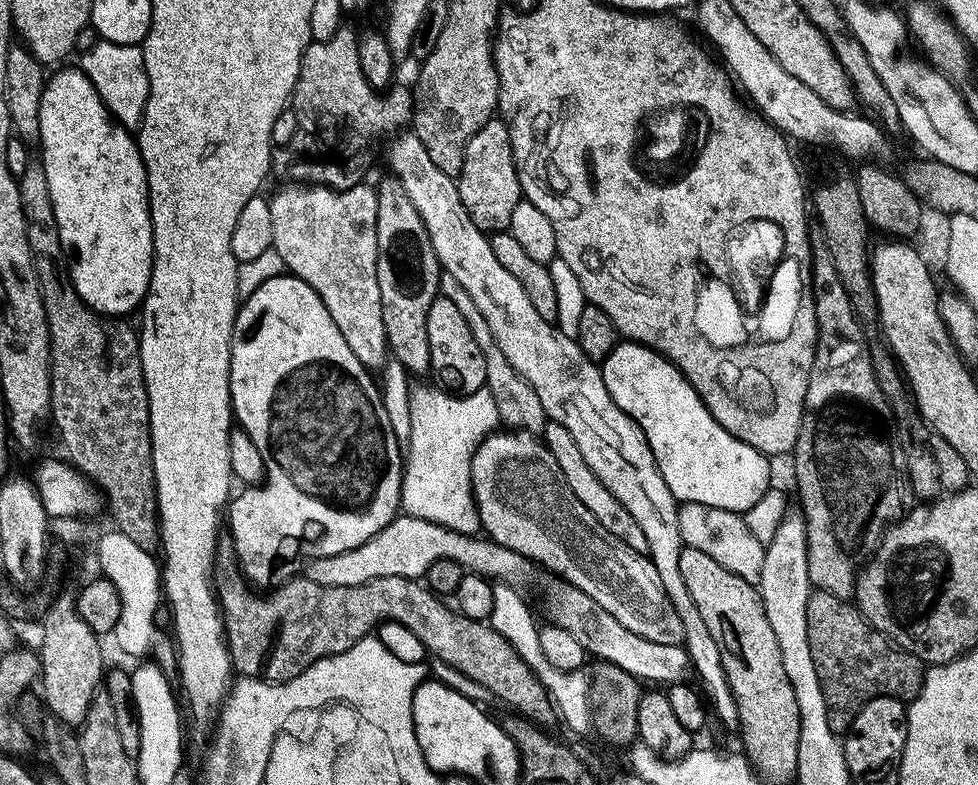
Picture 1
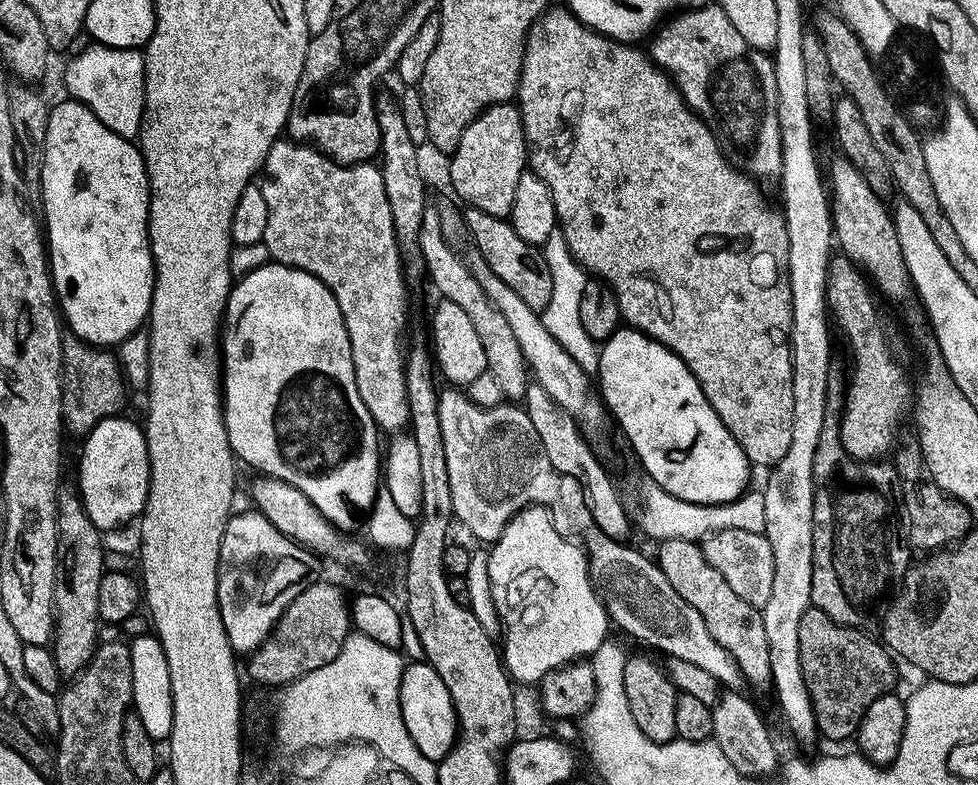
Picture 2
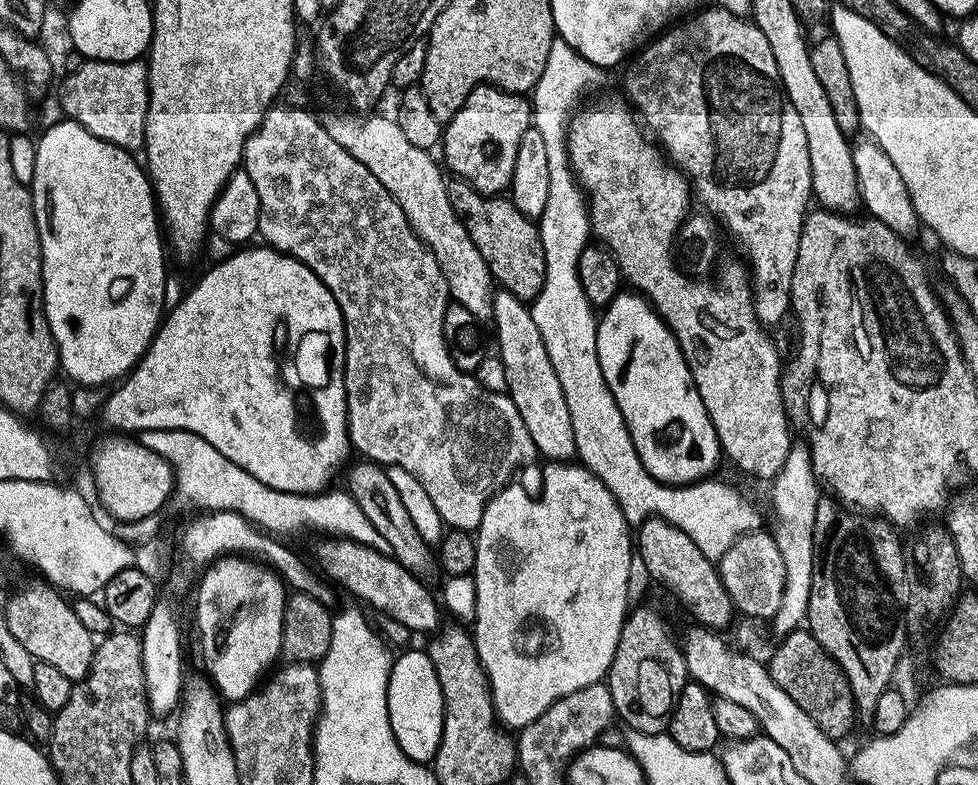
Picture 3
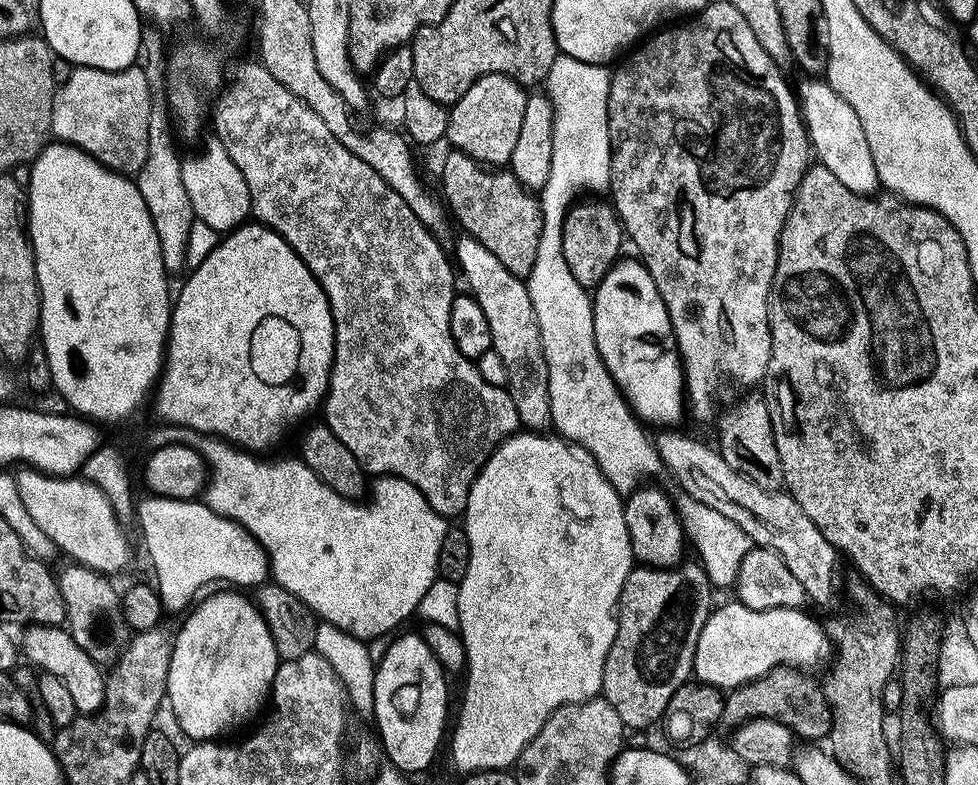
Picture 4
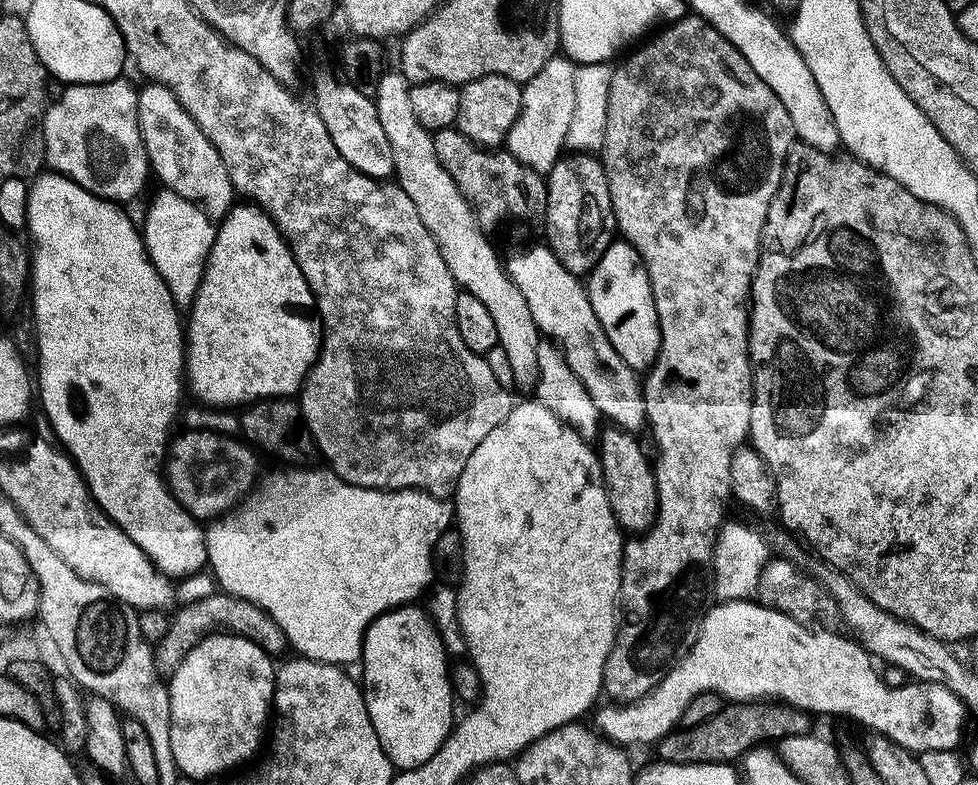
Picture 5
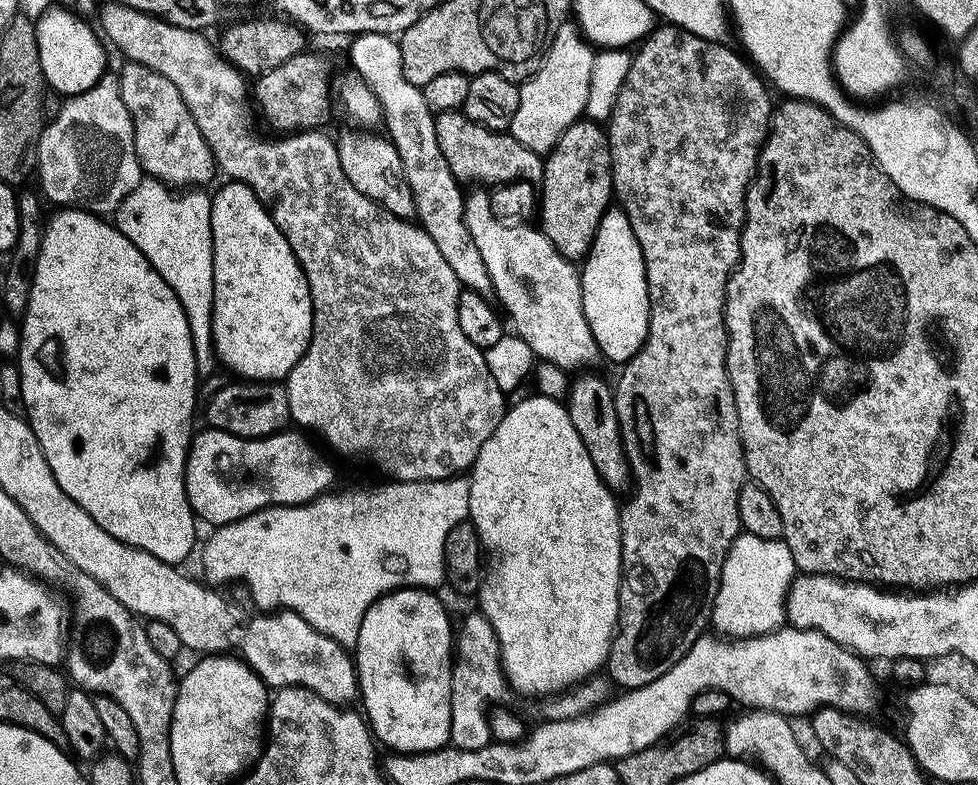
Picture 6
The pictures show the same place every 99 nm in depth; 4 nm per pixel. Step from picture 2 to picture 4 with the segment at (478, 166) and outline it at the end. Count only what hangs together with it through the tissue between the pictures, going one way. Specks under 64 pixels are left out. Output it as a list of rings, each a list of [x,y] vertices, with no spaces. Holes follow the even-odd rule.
[[[502,74],[483,76],[457,104],[451,105],[449,111],[449,130],[447,143],[457,152],[466,154],[493,170],[504,170],[514,158],[514,149],[522,134],[522,125],[526,118],[529,89],[517,80]]]

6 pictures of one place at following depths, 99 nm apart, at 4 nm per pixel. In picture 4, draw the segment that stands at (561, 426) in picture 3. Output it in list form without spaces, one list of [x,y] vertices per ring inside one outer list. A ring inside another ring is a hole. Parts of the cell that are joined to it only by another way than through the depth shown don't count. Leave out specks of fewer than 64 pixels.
[[[464,238],[456,248],[456,256],[459,271],[462,276],[464,271],[464,276],[472,287],[469,288],[471,296],[476,299],[478,306],[482,306],[486,319],[490,321],[492,347],[498,358],[506,362],[506,390],[512,395],[514,406],[518,406],[521,425],[528,430],[547,429],[552,423],[550,366],[546,366],[542,334],[527,283],[510,274],[510,270],[506,270],[506,266],[502,266],[502,262],[498,262],[498,258],[494,258],[494,254],[490,254],[490,250],[486,250],[486,246],[482,246],[482,242],[477,240]]]

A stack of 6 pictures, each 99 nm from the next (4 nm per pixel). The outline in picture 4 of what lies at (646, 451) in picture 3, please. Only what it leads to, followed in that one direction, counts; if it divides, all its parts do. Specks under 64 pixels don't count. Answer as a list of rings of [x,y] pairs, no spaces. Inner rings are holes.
[[[636,258],[621,259],[606,274],[600,287],[594,292],[594,334],[600,357],[614,382],[624,393],[624,399],[632,407],[632,411],[645,425],[657,424],[657,429],[672,430],[684,420],[686,412],[686,381],[684,378],[684,361],[676,348],[676,335],[670,314],[666,310],[666,302],[662,302],[662,294],[658,286],[654,286],[654,278],[650,278],[650,270]]]

